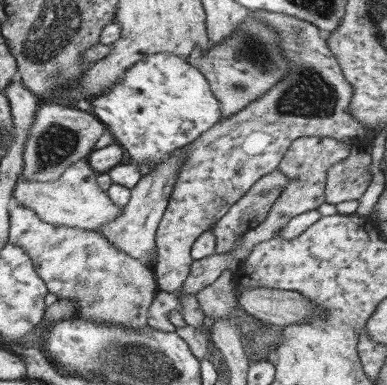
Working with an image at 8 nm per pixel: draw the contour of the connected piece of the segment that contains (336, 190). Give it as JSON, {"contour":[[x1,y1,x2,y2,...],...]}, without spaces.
{"contour":[[351,145,349,155,326,171,324,202,337,205,341,201,359,199,371,181,371,146]]}

